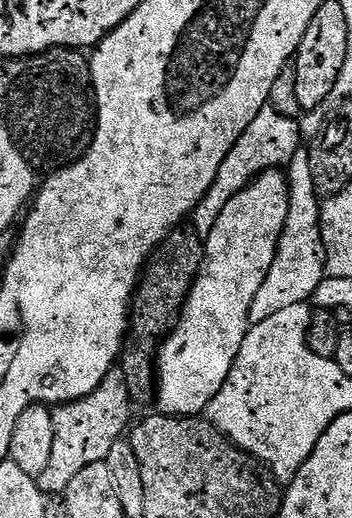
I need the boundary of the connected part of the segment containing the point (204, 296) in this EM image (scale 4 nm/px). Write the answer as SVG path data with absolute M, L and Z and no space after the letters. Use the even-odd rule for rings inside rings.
M279 170L260 171L251 184L245 186L245 190L229 198L225 210L221 210L217 222L213 222L213 230L205 237L203 265L199 277L185 302L179 323L159 349L157 404L158 407L163 407L160 409L168 416L199 416L206 413L209 402L217 398L217 390L225 386L225 378L229 378L233 362L237 362L237 354L245 342L251 324L249 310L253 306L253 298L257 298L257 290L261 290L273 266L279 239L287 225L287 217L293 212L291 188L281 173Z

